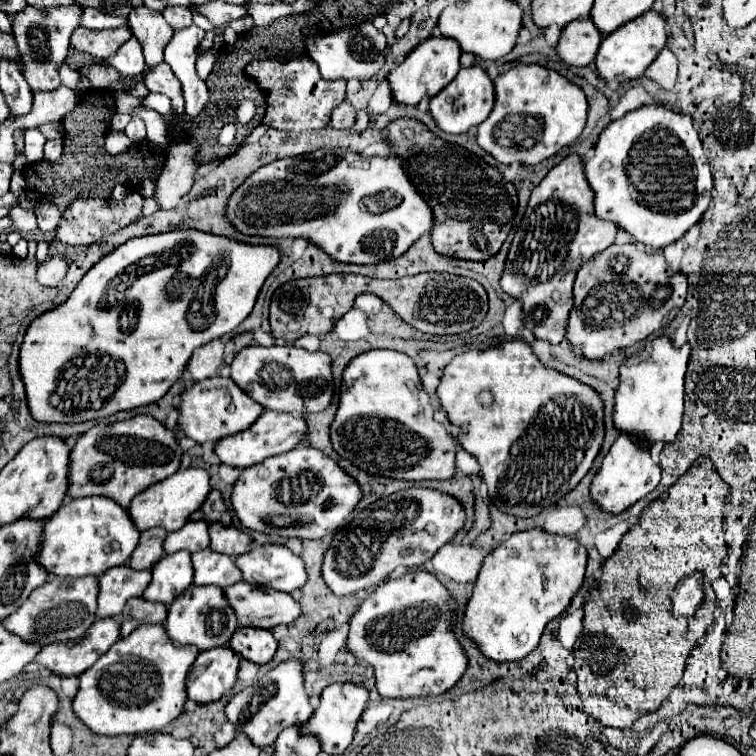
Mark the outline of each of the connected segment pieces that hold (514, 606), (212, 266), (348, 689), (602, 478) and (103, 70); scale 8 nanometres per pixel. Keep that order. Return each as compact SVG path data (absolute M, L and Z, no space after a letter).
M538 529L512 533L488 557L484 557L478 579L464 611L464 635L496 663L520 661L540 641L548 621L562 615L574 593L582 587L586 571L586 549L574 539Z
M192 229L138 237L138 239L130 239L128 243L116 247L110 255L100 259L82 277L78 287L72 291L72 295L64 303L38 315L26 329L26 335L24 335L24 341L20 347L18 369L20 369L20 377L24 381L28 411L32 413L32 419L36 419L40 423L84 423L84 421L110 417L118 411L128 411L128 409L136 409L142 405L156 403L158 399L162 399L166 395L166 391L176 383L176 379L182 377L186 363L192 357L192 351L196 347L206 345L208 341L230 333L250 315L262 283L266 281L270 271L278 265L278 261L280 261L280 253L274 247L244 245L244 243L238 243L238 241L232 241L226 237L218 237L218 235L210 235L210 233L202 233L202 231L192 231Z
M334 683L330 687L326 687L320 695L320 707L312 713L312 717L302 725L300 733L302 735L314 735L320 741L320 747L324 753L330 755L340 755L346 751L346 747L352 743L354 731L356 731L356 723L366 707L368 701L368 691L364 687L356 687L350 683Z
M620 435L616 443L610 447L608 455L604 457L602 467L592 479L590 497L602 511L616 515L626 511L638 499L646 497L650 491L654 491L658 481L660 481L660 467L650 459L650 449L644 443L632 439L630 435Z
M92 65L92 67L82 67L80 73L84 73L86 77L90 77L90 83L94 89L106 89L110 87L120 73L112 67L104 67L104 65Z

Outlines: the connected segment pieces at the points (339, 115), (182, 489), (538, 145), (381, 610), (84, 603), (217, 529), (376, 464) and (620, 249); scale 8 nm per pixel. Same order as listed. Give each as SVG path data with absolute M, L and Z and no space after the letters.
M344 101L344 103L340 103L340 105L332 111L332 121L330 121L330 125L332 125L334 129L348 129L348 127L354 125L354 121L356 121L354 107Z
M178 469L172 477L150 485L144 489L144 493L138 493L136 499L132 499L132 505L128 507L128 515L132 517L132 523L138 531L146 531L152 527L162 527L166 531L178 531L184 527L188 517L200 509L204 499L210 493L210 479L204 469Z
M540 65L512 67L510 71L506 71L504 75L500 75L494 81L494 95L496 97L494 97L492 113L478 127L476 143L502 165L510 165L510 163L538 165L540 161L556 155L562 147L572 145L580 137L580 133L582 133L582 129L586 125L588 101L586 101L584 91L578 85L564 79L562 75L558 75L556 71L540 67Z
M420 569L398 579L388 579L368 595L350 619L350 633L346 639L348 651L362 663L374 669L376 689L382 697L422 697L440 695L448 691L466 671L468 659L452 633L446 617L446 587L428 571Z
M50 577L24 601L24 605L20 605L16 613L12 613L12 617L6 617L2 625L10 633L18 635L22 641L36 643L40 647L78 639L96 621L96 597L98 597L98 577L80 577L80 579Z
M212 523L208 533L210 533L210 541L212 541L210 549L216 553L224 553L228 557L238 557L248 551L250 537L236 527L224 527L222 523Z
M368 351L352 359L352 365L342 373L340 401L336 417L330 425L330 437L334 451L364 469L370 475L424 481L424 479L450 479L456 471L456 439L444 429L442 423L434 421L434 409L430 405L430 395L422 391L422 383L414 361L398 351Z
M638 243L610 245L608 249L586 261L576 275L574 307L568 315L566 341L574 347L580 347L580 355L588 361L598 361L606 353L612 353L614 349L632 347L634 343L646 339L650 333L662 331L674 319L674 315L684 305L686 289L688 289L686 275L674 273L664 261L662 251L648 251Z

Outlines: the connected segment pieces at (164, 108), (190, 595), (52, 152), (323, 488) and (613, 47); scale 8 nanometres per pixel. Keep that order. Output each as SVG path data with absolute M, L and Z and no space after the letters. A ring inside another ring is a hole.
M149 93L140 107L152 109L152 111L158 111L158 113L168 113L170 111L170 99L166 95Z
M206 585L206 587L188 587L176 601L170 603L168 607L168 617L164 621L166 635L178 643L178 645L194 645L200 651L212 649L212 647L226 647L232 633L236 631L236 615L230 609L224 593L216 585Z
M46 141L44 145L44 160L56 161L62 155L62 141Z
M304 447L244 469L234 483L230 503L246 529L280 537L322 539L344 523L360 497L362 491L358 483L348 477L336 461L318 449ZM278 517L282 517L286 525L276 525Z
M648 11L638 19L634 19L632 23L624 23L620 29L606 35L600 43L600 49L594 61L598 77L604 79L606 83L626 83L642 77L648 65L654 61L656 53L660 53L660 49L666 45L666 39L668 39L666 21L656 11Z

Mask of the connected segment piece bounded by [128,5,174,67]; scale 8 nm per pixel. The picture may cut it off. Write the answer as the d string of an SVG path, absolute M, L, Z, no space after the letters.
M146 5L134 7L128 15L128 25L134 37L140 41L146 65L154 67L164 60L164 47L172 39L174 29L166 23L162 13L148 9Z

